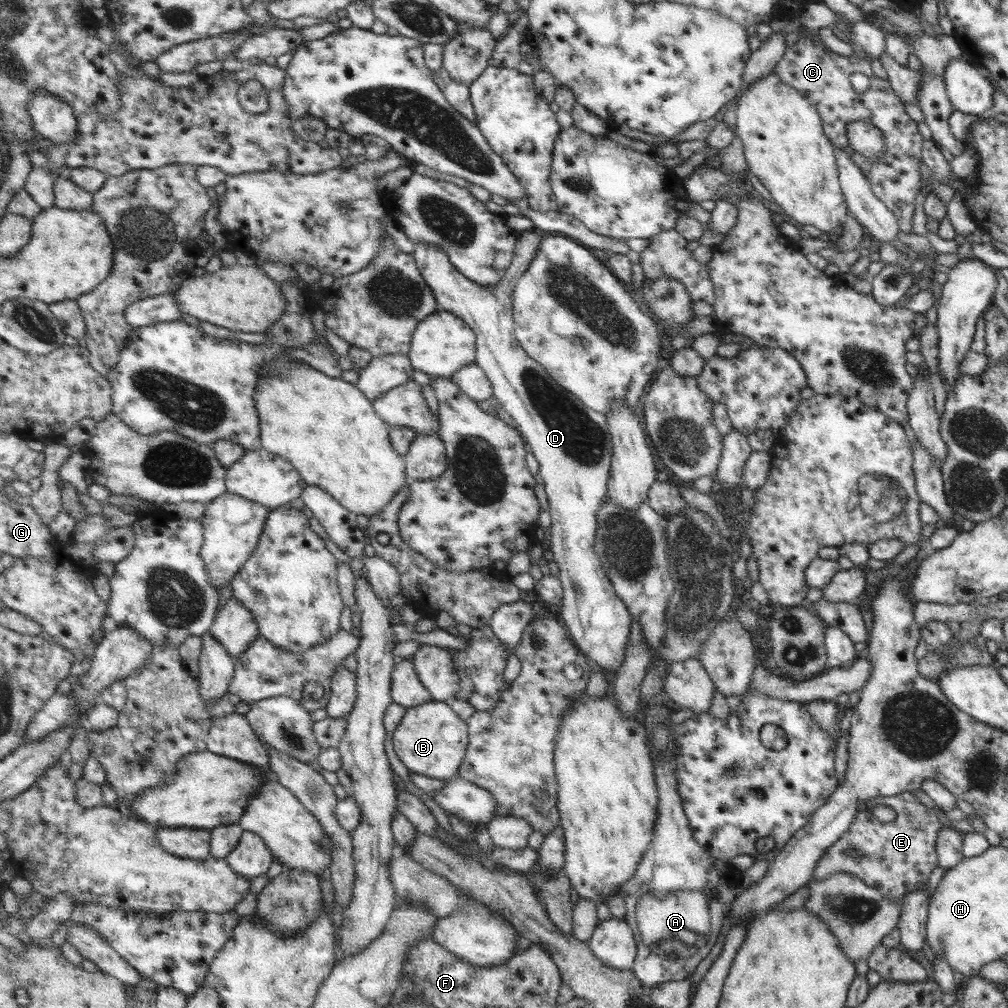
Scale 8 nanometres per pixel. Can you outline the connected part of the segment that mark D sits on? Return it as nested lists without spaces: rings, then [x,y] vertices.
[[[530,230],[520,233],[519,243],[516,246],[516,256],[507,275],[493,287],[484,287],[468,276],[459,272],[452,263],[448,253],[441,247],[430,243],[415,243],[414,257],[421,269],[424,279],[436,293],[439,309],[452,312],[461,317],[476,332],[477,356],[476,363],[485,371],[489,382],[493,385],[494,397],[509,416],[518,424],[531,452],[540,464],[540,476],[548,498],[548,512],[551,516],[551,550],[554,561],[558,563],[558,578],[564,589],[564,599],[561,608],[561,617],[575,641],[577,648],[585,657],[588,657],[594,666],[611,672],[613,675],[628,659],[628,644],[632,634],[633,620],[628,606],[616,594],[600,556],[595,550],[597,540],[597,515],[601,507],[608,500],[608,482],[612,471],[614,444],[610,433],[609,423],[605,413],[588,405],[575,396],[569,389],[559,385],[542,364],[539,364],[522,347],[517,340],[514,317],[513,293],[517,281],[528,271],[533,260],[540,252],[543,237]]]

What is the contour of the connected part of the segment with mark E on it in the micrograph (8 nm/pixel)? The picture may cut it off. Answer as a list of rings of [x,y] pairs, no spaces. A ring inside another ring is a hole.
[[[912,791],[895,796],[875,796],[865,803],[866,809],[856,811],[847,830],[825,849],[825,854],[821,854],[813,867],[812,878],[821,880],[837,872],[847,873],[877,889],[890,901],[901,899],[920,884],[926,884],[929,873],[938,866],[935,839],[944,825],[939,823],[935,809],[921,804]],[[876,804],[888,805],[895,811],[895,818],[888,823],[875,819],[871,809]]]

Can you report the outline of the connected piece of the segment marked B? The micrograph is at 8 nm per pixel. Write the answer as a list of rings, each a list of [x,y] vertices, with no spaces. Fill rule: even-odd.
[[[435,700],[411,707],[392,738],[394,752],[410,772],[445,782],[458,776],[470,743],[466,720],[455,714],[449,702]]]

